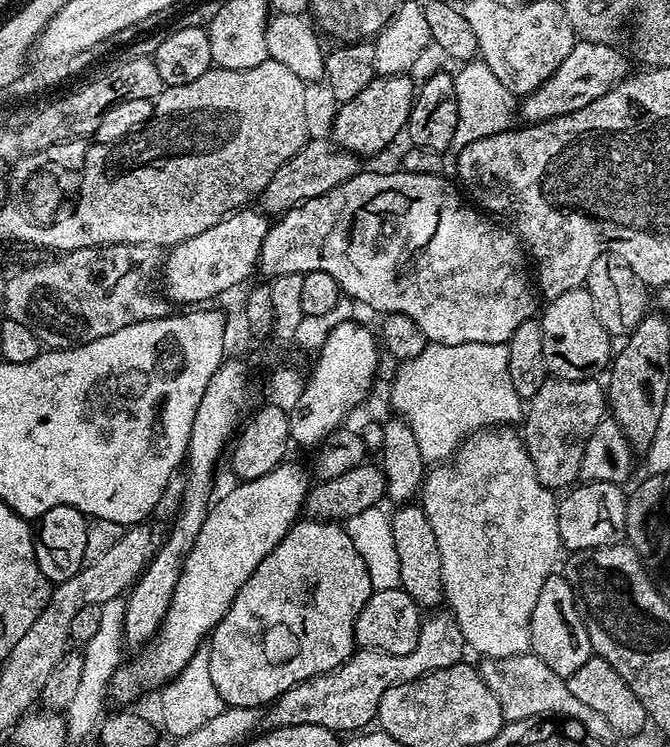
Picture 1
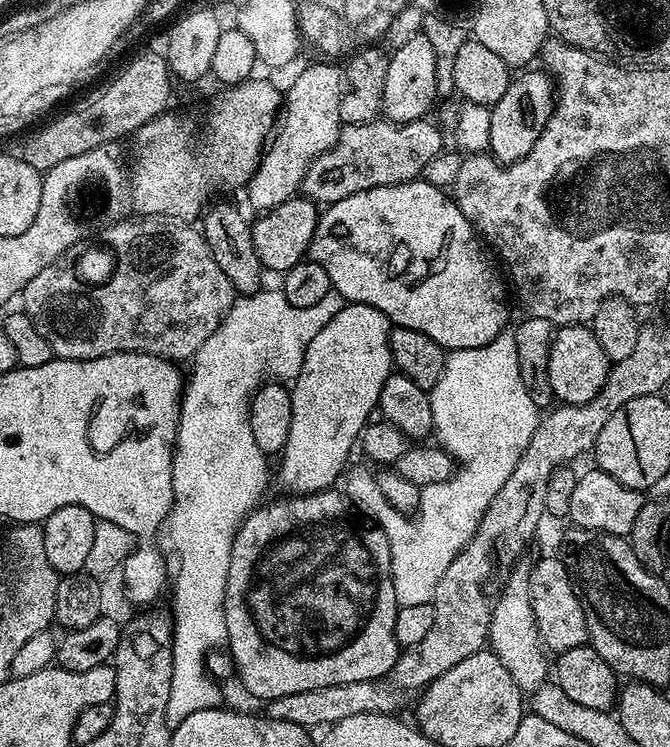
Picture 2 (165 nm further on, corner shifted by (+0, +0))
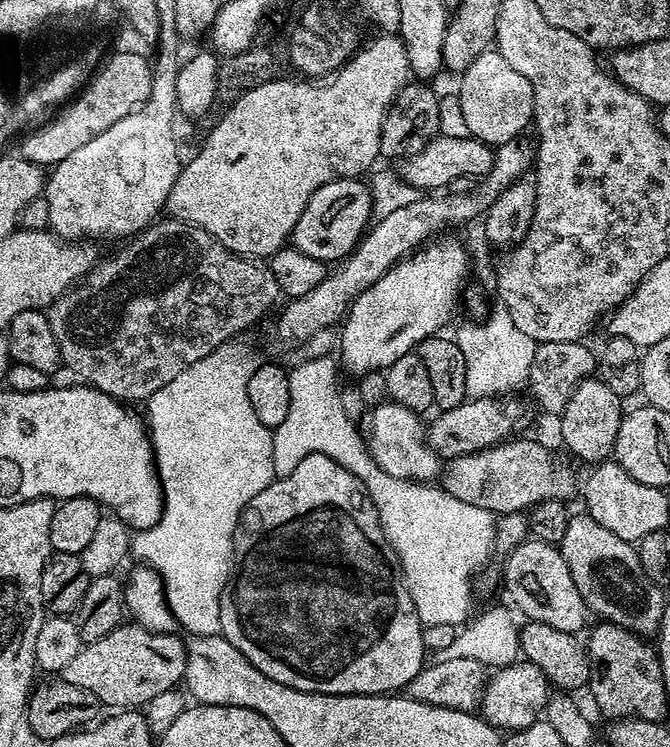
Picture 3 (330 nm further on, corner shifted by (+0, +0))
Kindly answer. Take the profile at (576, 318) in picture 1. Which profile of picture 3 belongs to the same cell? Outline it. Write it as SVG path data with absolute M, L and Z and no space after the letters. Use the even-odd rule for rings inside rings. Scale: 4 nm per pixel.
M599 378L584 380L570 394L570 402L566 402L566 410L558 417L560 436L564 444L580 460L585 460L588 466L595 466L611 457L616 450L618 426L622 419L620 412L621 397L610 390Z

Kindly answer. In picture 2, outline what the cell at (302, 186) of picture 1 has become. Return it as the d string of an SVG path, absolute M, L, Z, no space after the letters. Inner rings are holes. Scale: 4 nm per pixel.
M425 118L405 124L344 124L335 146L306 170L303 195L317 205L327 206L355 192L417 179L426 164L446 148L443 134L430 121Z

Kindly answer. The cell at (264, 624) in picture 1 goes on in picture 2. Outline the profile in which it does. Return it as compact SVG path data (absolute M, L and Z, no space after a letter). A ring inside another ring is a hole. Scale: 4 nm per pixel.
M329 490L327 492L308 492L304 496L295 494L289 495L288 500L276 500L273 504L261 503L254 511L251 511L244 517L239 528L236 529L236 537L232 540L232 552L228 554L228 581L226 582L226 594L224 595L224 609L226 610L226 630L228 631L228 638L226 641L227 651L230 653L232 663L234 665L235 675L240 675L240 684L252 696L257 696L261 702L270 700L277 700L286 694L302 694L302 690L322 690L322 686L342 686L346 682L366 682L367 680L383 681L385 677L391 673L393 666L396 664L396 659L401 654L400 643L396 641L394 634L394 622L396 621L397 602L394 594L394 582L392 581L392 571L390 570L390 546L386 534L381 528L375 526L367 526L363 528L362 525L356 524L357 517L354 515L353 505L350 503L349 497L344 496L337 490Z

